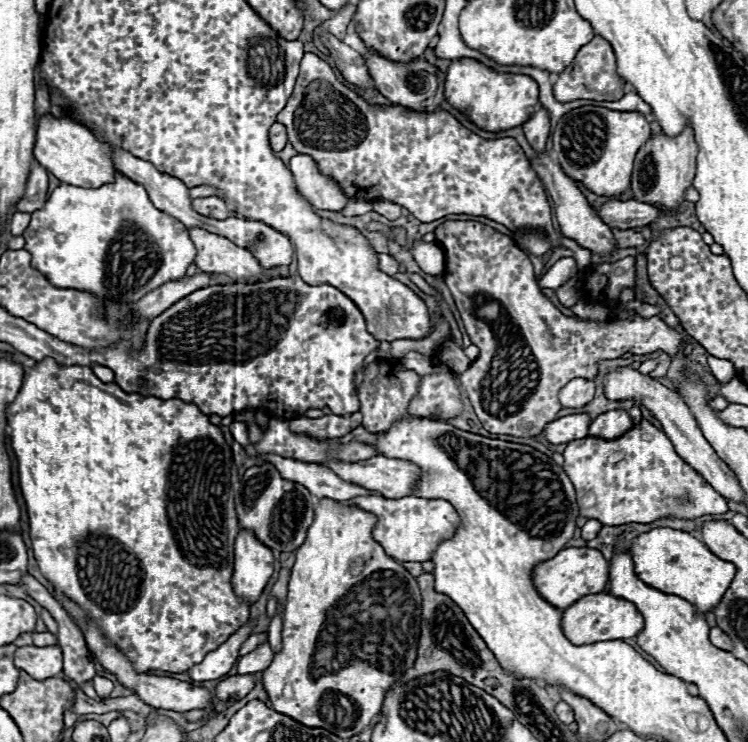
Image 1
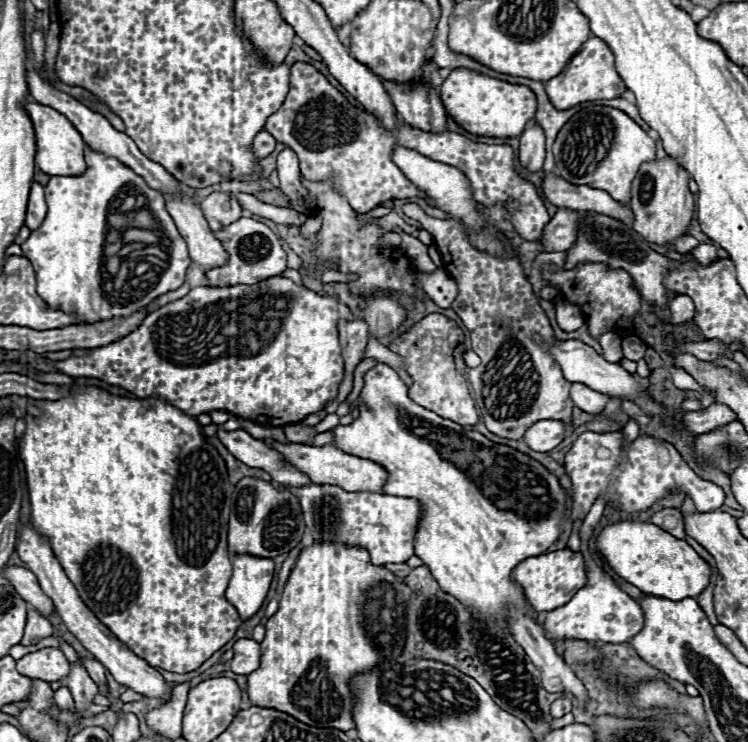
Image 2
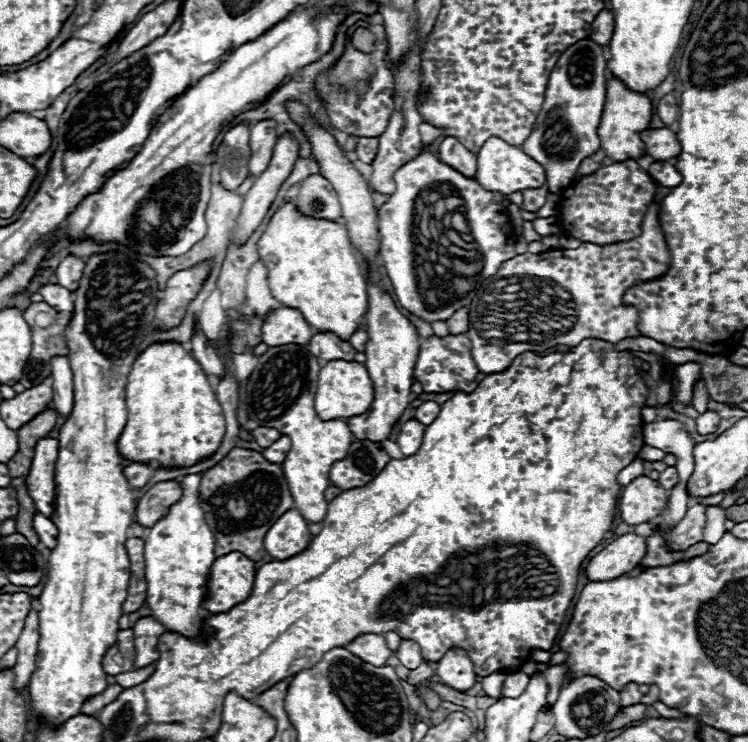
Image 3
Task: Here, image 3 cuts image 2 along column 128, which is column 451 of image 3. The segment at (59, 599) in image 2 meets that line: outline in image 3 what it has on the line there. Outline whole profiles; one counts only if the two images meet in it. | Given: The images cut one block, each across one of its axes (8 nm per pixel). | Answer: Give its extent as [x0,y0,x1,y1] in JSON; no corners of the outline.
[434,648,476,692]

